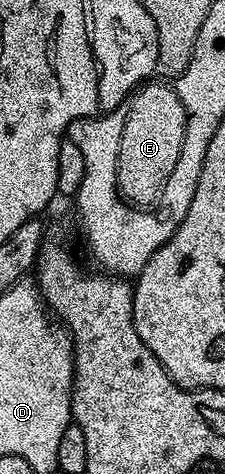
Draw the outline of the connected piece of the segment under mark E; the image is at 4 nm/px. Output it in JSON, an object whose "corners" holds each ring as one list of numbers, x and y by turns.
{"corners":[[150,84,137,88,124,109,120,154,116,164,116,188,125,202,133,201,136,205,150,204,169,188,182,151,184,125,188,121,180,94,171,84]]}

